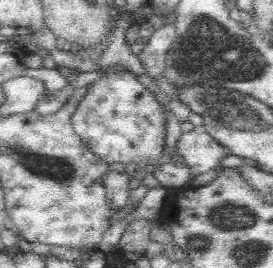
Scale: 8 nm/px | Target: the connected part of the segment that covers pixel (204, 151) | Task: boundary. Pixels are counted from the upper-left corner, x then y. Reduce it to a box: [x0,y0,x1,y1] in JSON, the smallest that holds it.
[177,128,230,187]

